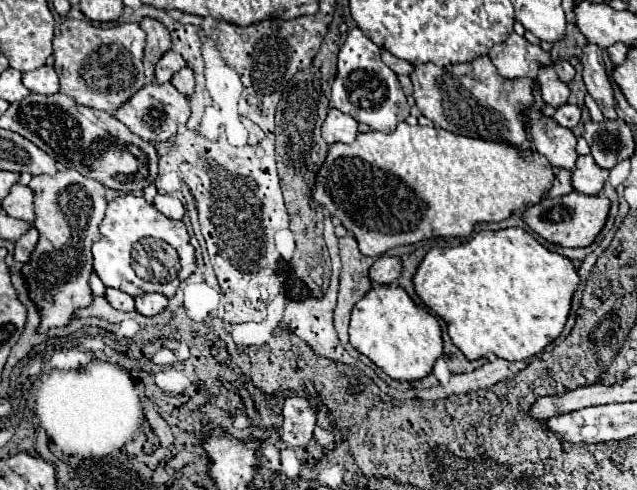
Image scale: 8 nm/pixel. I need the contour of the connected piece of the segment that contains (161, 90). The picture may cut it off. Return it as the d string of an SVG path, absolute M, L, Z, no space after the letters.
M167 82L161 86L159 84L145 84L131 100L127 100L127 104L123 108L117 110L115 118L121 120L139 138L151 142L151 140L171 138L177 132L177 128L187 122L189 114L191 114L189 98L185 94L179 94L179 90L175 90L175 86L171 86L171 82Z

